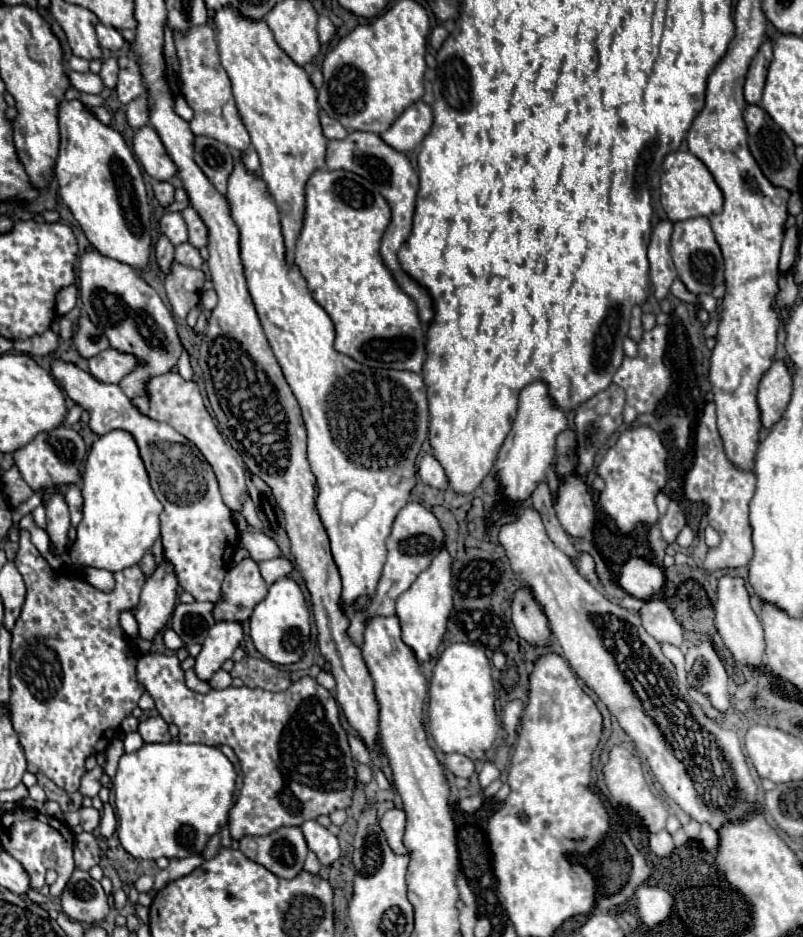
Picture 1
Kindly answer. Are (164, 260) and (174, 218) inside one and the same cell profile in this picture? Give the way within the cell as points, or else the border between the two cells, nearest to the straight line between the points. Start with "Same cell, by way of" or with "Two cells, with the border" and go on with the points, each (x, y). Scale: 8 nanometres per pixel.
Two cells, with the border (160, 234), (164, 234), (172, 242), (172, 245), (174, 245), (175, 248)

